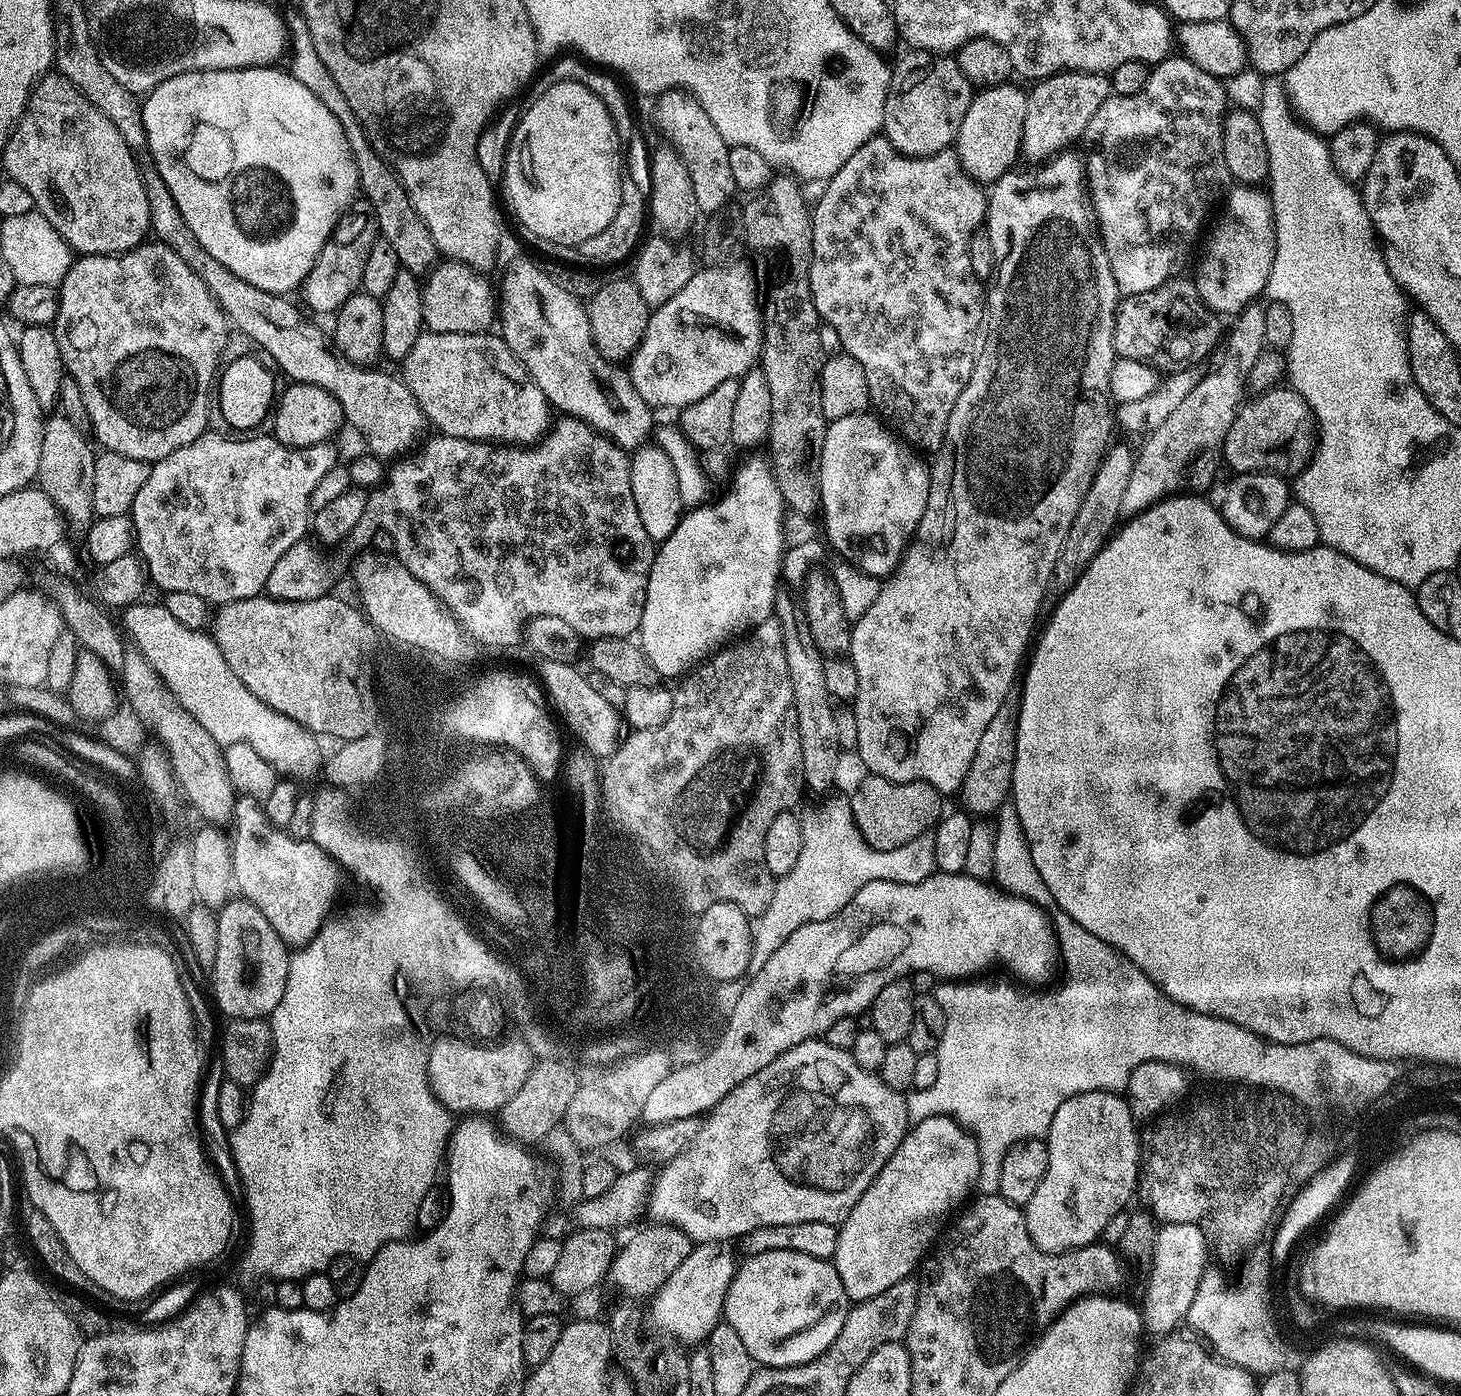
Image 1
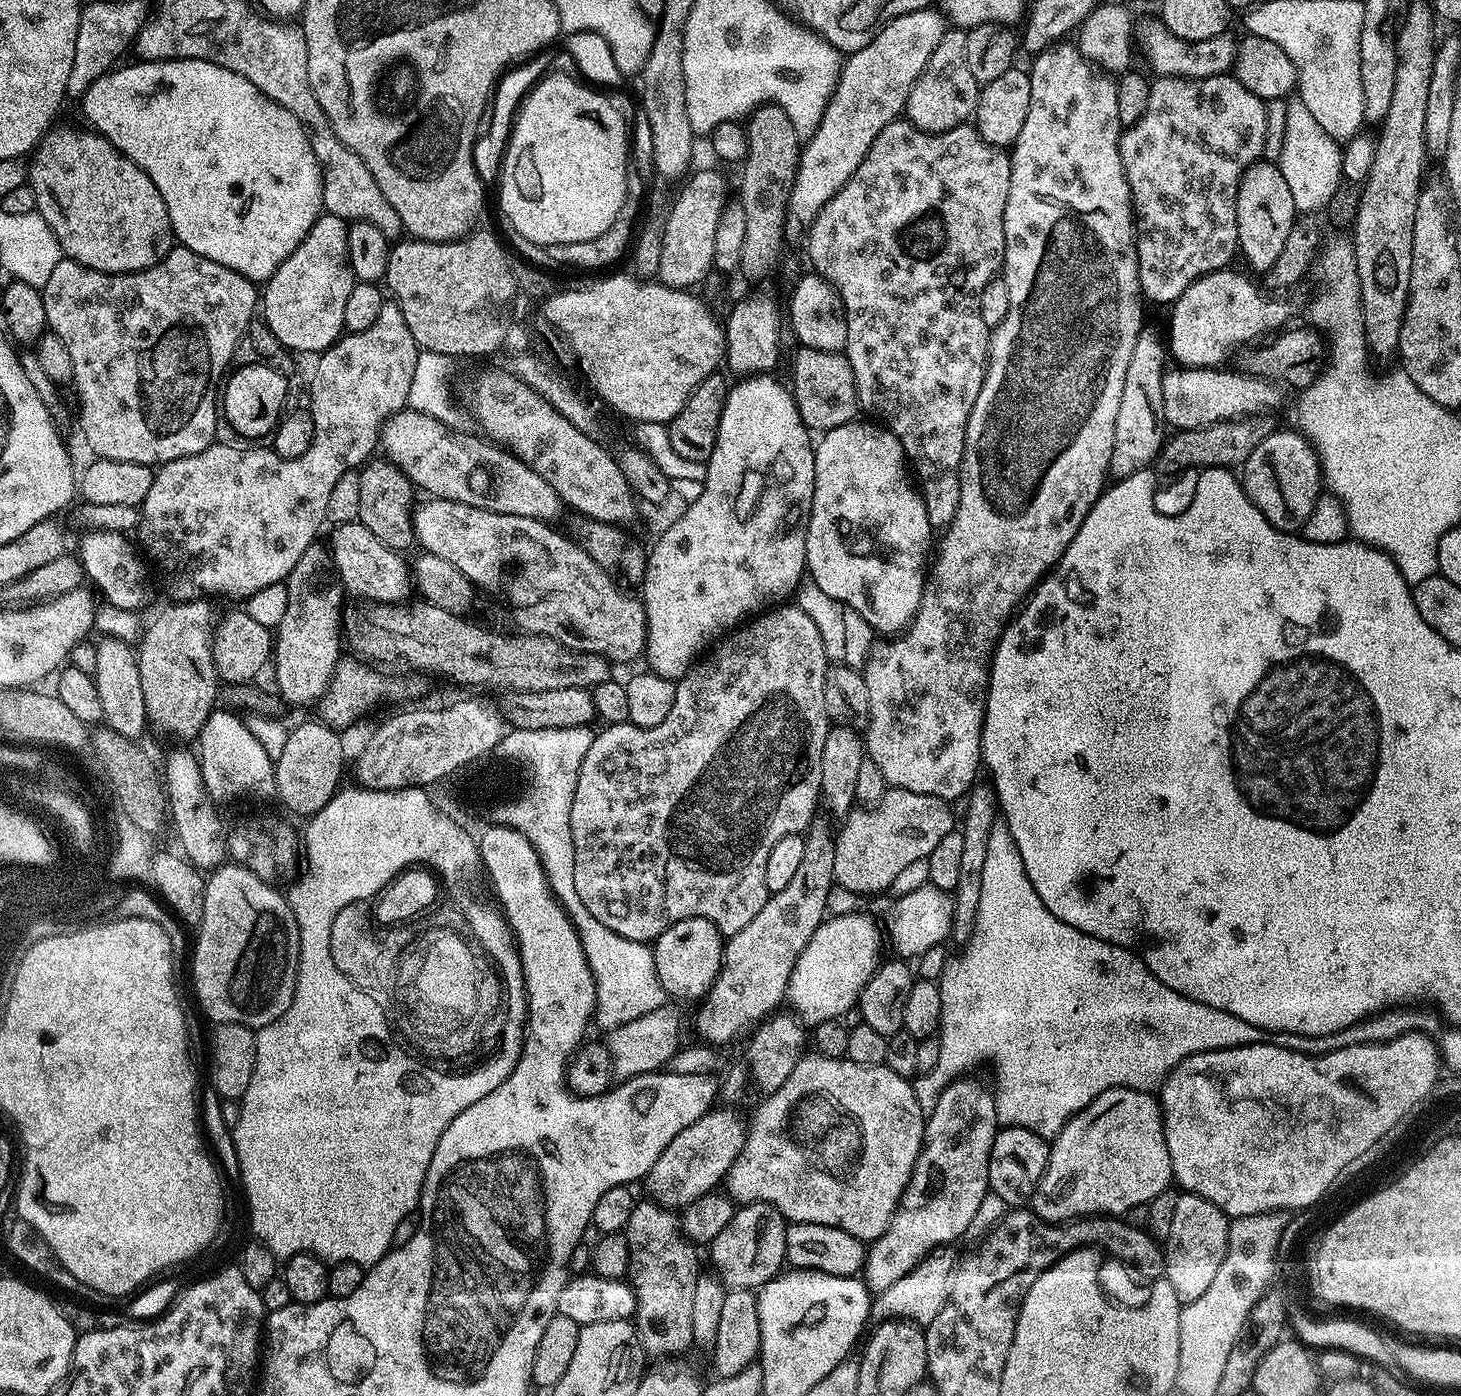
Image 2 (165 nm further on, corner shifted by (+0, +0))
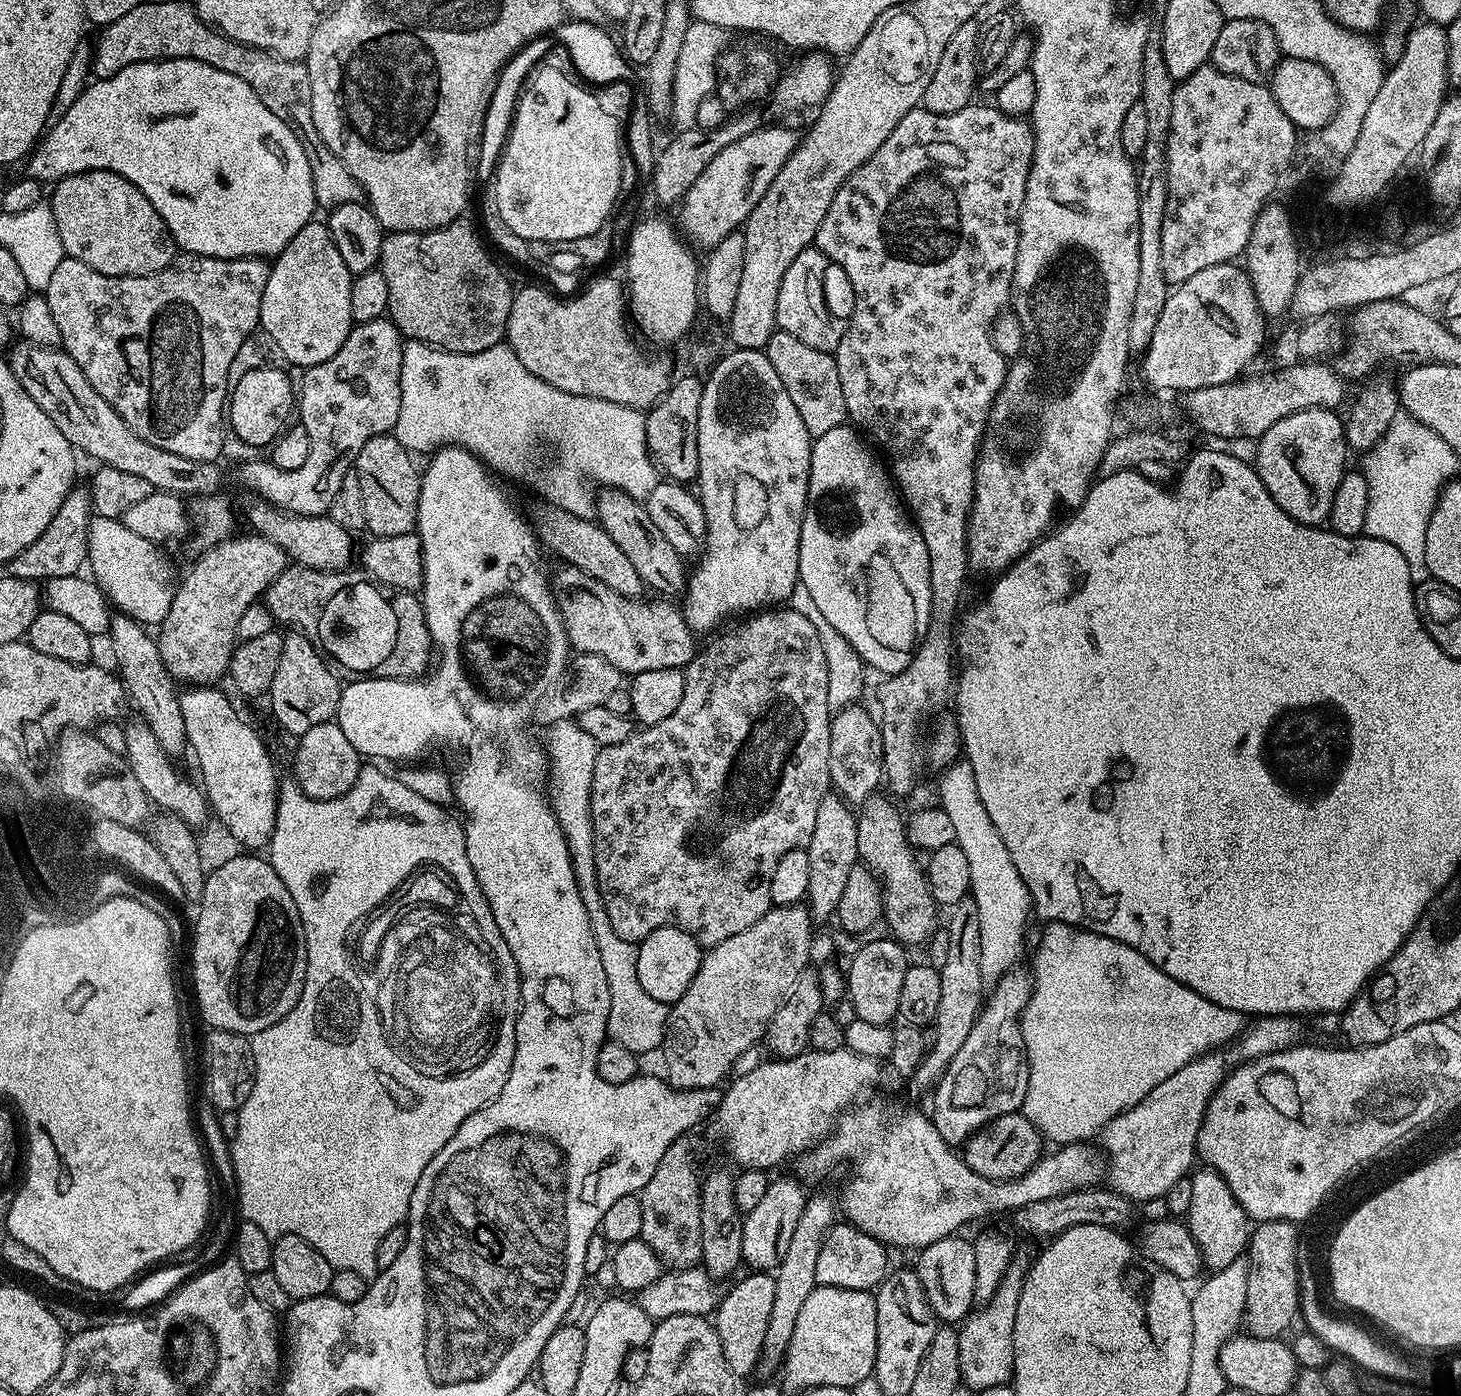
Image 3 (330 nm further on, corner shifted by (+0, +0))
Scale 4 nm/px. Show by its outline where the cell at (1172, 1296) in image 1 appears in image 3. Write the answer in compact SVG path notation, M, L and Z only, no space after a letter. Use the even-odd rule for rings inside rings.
M1197 1167L1190 1179L1190 1210L1186 1223L1194 1242L1198 1242L1204 1268L1213 1274L1245 1255L1250 1235L1250 1217L1234 1198L1230 1186L1226 1186L1224 1179L1213 1168Z

